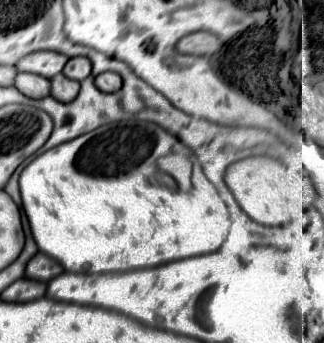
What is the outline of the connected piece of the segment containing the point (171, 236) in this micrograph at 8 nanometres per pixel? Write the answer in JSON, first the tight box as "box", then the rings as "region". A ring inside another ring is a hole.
{"box":[20,119,230,273],"region":[[[128,119],[98,127],[38,155],[20,175],[22,207],[28,215],[38,249],[56,259],[66,271],[74,273],[132,271],[218,251],[230,231],[230,213],[220,193],[202,173],[198,161],[192,157],[194,173],[190,191],[150,183],[154,161],[170,153],[176,141],[174,135],[154,123]]]}

